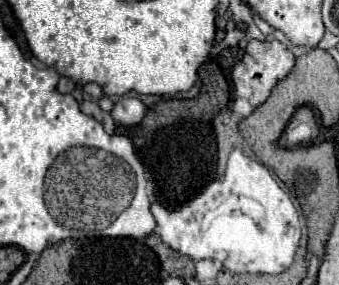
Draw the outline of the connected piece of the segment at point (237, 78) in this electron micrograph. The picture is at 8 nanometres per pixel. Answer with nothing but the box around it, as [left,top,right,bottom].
[231,41,295,107]

